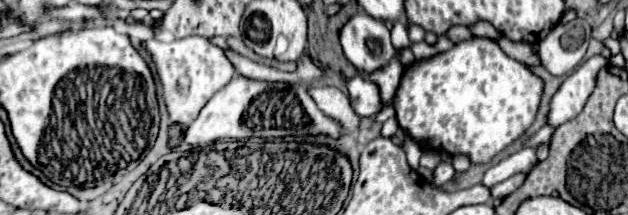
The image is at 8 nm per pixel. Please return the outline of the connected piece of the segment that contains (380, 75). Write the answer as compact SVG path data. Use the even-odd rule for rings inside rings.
M394 57L386 67L374 71L374 73L366 73L366 71L358 71L358 75L374 85L378 85L380 97L382 97L382 107L388 107L392 103L392 95L396 93L396 85L400 83L400 73L402 73L402 63Z

